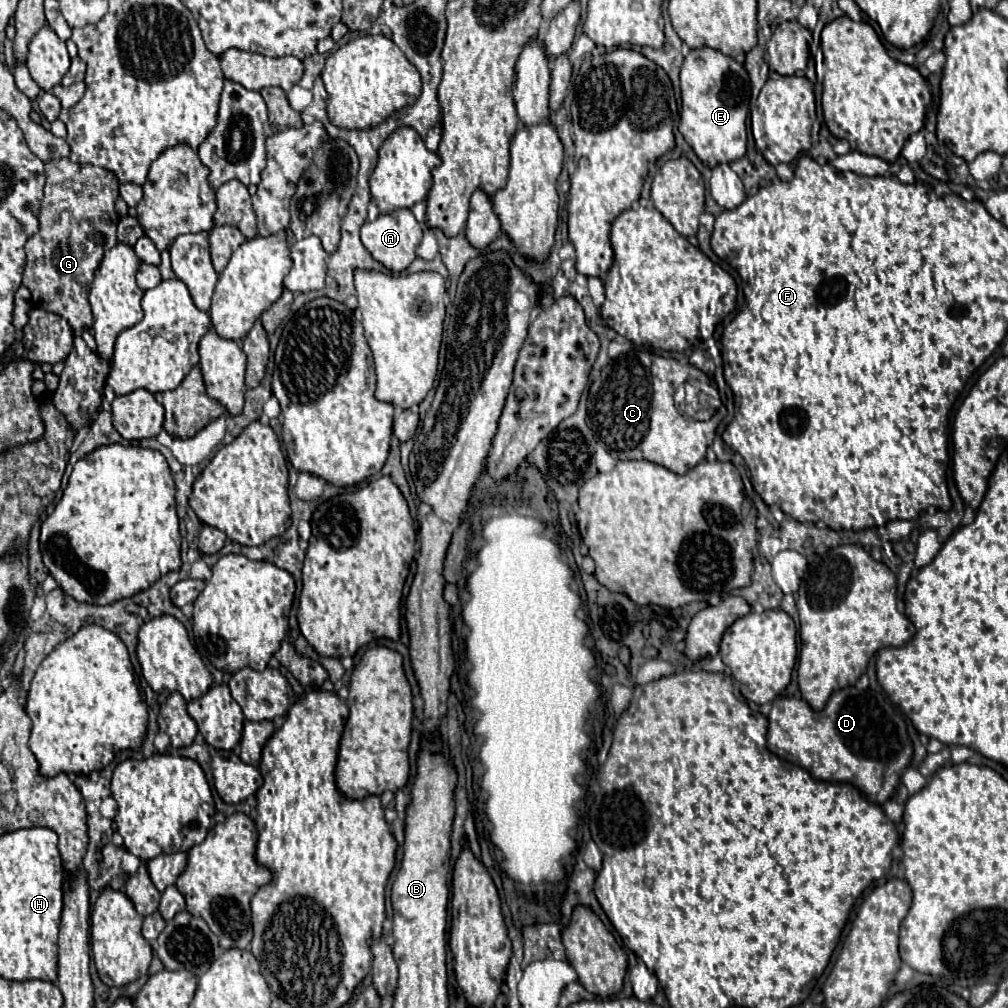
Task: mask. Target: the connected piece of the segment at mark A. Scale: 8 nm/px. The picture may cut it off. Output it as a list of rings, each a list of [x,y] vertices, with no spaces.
[[[397,210],[393,214],[379,214],[375,222],[365,222],[361,228],[361,242],[377,260],[383,264],[389,272],[399,274],[403,272],[415,258],[417,258],[417,246],[423,238],[423,226],[415,220],[411,210]]]

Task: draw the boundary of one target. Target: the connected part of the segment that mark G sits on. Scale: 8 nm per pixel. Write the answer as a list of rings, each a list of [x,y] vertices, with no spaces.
[[[69,158],[45,162],[45,198],[39,210],[39,232],[25,244],[27,264],[23,286],[31,292],[35,308],[49,310],[65,318],[75,334],[93,326],[89,306],[89,284],[101,258],[117,244],[115,200],[119,196],[119,180],[113,172],[93,166],[75,164]]]

